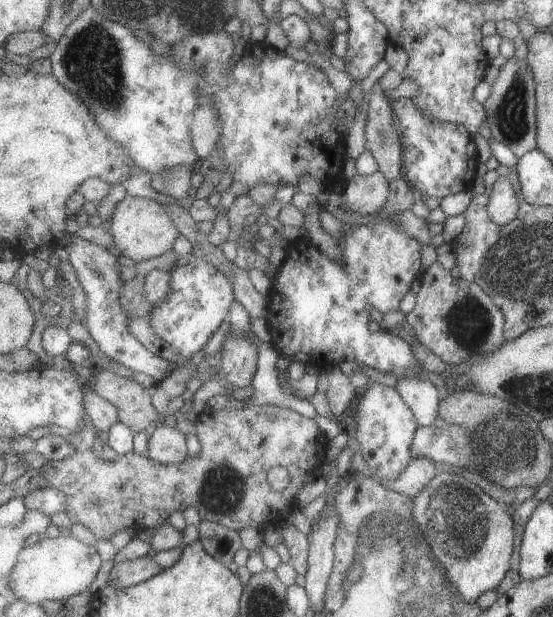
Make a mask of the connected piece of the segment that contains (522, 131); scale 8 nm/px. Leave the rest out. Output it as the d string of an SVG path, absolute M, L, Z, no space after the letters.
M506 59L499 76L491 86L490 96L483 102L486 122L492 139L504 144L519 158L536 148L536 99L534 81L525 61Z

